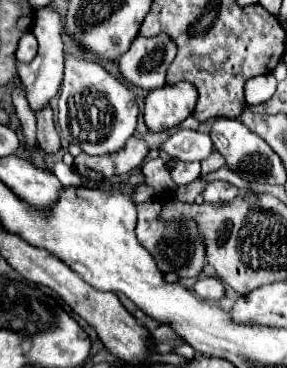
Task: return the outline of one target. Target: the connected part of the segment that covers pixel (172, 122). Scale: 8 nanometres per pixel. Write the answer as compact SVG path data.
M190 83L164 85L144 99L144 121L150 131L166 131L178 127L196 107L196 89Z

